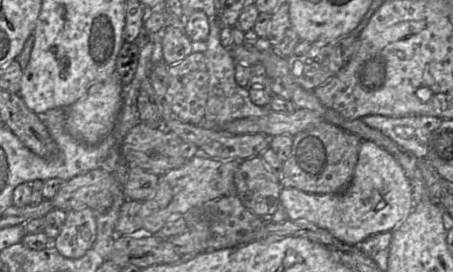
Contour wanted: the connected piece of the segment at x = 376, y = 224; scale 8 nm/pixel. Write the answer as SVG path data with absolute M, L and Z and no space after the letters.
M367 140L360 143L353 178L343 191L314 194L295 188L281 188L279 201L289 220L313 223L350 246L356 246L375 234L392 232L413 209L412 186L402 167L393 155Z

